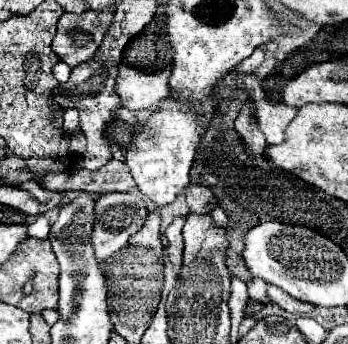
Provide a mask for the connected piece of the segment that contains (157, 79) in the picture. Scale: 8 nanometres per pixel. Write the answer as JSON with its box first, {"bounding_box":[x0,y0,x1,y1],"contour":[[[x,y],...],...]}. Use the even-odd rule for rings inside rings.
{"bounding_box":[116,65,170,111],"contour":[[[120,65],[116,93],[122,105],[130,111],[156,109],[162,99],[170,95],[170,65],[158,71],[142,71],[130,65]]]}

